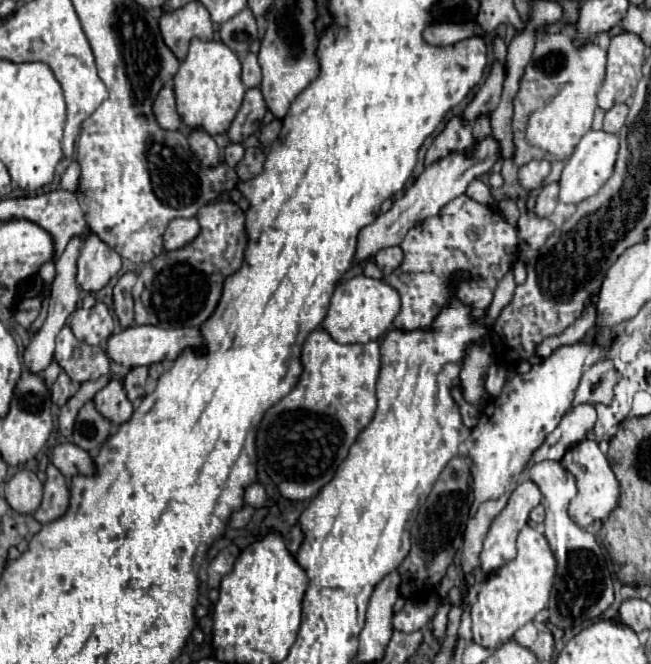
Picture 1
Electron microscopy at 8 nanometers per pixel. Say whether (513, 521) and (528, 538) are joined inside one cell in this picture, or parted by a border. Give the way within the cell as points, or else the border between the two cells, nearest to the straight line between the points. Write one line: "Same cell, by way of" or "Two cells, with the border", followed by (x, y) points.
Two cells, with the border (485, 576), (492, 575), (516, 557), (517, 537), (521, 529), (527, 525)

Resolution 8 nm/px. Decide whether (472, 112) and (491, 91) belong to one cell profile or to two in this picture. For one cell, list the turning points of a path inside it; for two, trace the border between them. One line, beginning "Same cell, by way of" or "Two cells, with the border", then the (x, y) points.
Same cell, by way of (478, 104)

